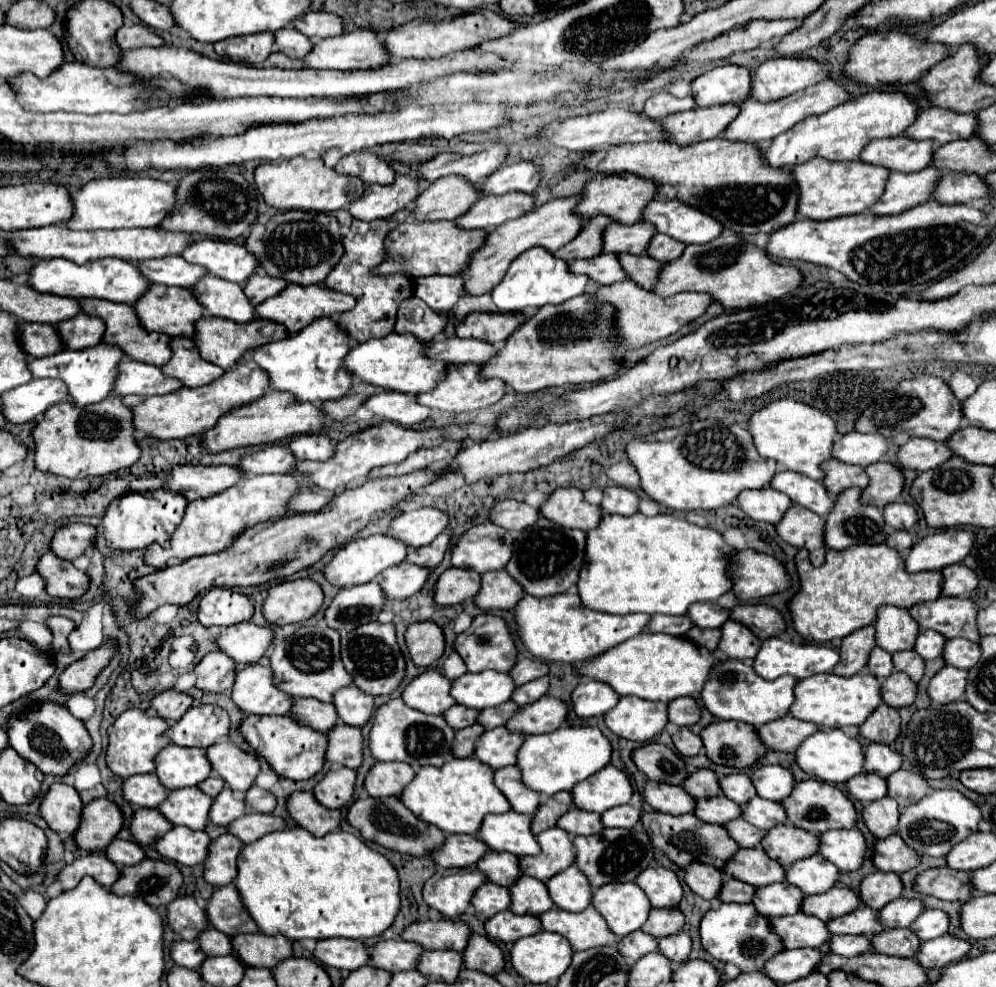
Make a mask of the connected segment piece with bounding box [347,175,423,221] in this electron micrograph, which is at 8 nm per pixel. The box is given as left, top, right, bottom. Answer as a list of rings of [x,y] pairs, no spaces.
[[[415,175],[397,177],[391,185],[367,185],[363,195],[349,205],[349,215],[359,221],[373,221],[373,219],[387,219],[393,213],[405,209],[419,191],[421,181]]]

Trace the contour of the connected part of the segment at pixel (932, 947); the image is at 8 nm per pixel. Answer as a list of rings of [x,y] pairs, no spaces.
[[[941,935],[937,939],[925,941],[921,945],[921,951],[917,953],[917,959],[927,969],[941,969],[945,965],[951,965],[951,961],[961,961],[967,957],[971,949],[971,943],[965,939],[957,939],[953,935]]]

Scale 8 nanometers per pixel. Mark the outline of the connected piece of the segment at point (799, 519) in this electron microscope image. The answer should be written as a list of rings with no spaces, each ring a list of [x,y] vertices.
[[[793,505],[785,513],[781,523],[777,525],[777,533],[789,545],[799,547],[799,549],[807,549],[811,553],[813,565],[825,563],[825,553],[827,553],[825,519],[819,517],[817,513],[801,507],[801,505]]]

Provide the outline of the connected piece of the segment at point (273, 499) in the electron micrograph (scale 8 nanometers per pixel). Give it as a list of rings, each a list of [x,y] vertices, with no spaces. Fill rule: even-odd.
[[[301,471],[285,473],[285,475],[253,475],[243,477],[237,485],[225,489],[223,493],[217,493],[215,497],[191,501],[187,505],[185,517],[181,525],[177,527],[177,533],[173,533],[169,547],[161,545],[149,545],[145,553],[145,561],[153,565],[155,569],[165,569],[167,559],[179,557],[189,559],[195,555],[207,555],[207,553],[219,553],[221,549],[229,549],[229,545],[237,539],[237,533],[243,533],[245,529],[289,515],[289,501],[303,493],[303,491],[317,491],[317,487],[309,481],[309,477]]]

